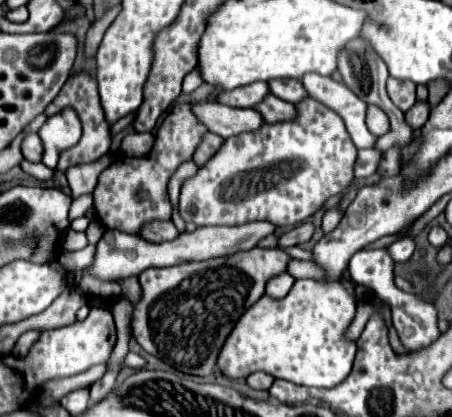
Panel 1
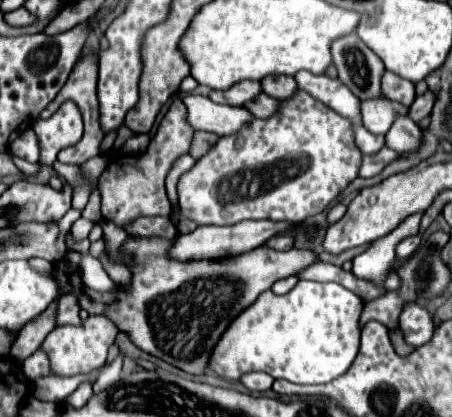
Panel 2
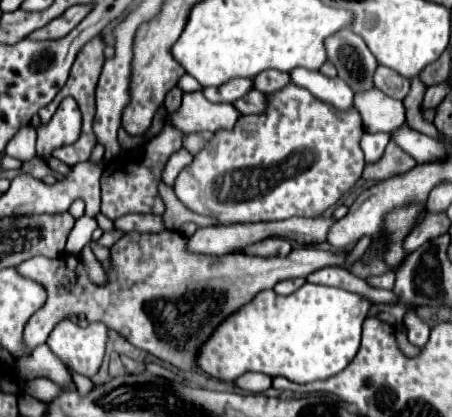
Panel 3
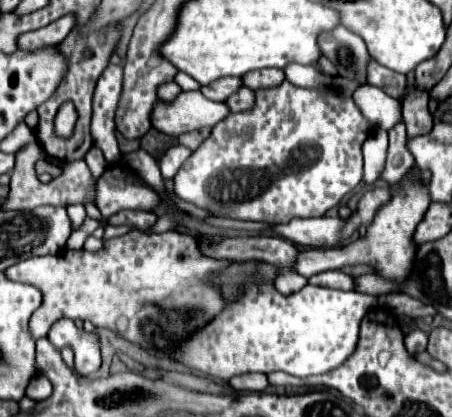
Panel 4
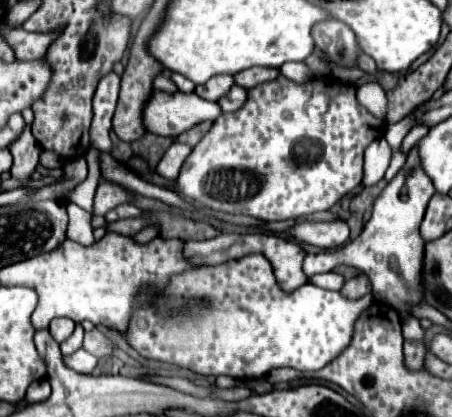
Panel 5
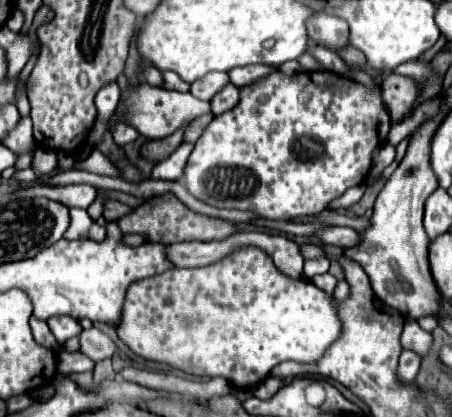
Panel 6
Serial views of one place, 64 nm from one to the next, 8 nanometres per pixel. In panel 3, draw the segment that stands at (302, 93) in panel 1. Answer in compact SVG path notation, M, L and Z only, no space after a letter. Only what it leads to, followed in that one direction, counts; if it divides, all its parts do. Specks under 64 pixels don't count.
M268 70L268 72L260 72L260 76L256 76L254 88L264 92L264 94L272 94L280 88L284 88L290 82L290 76L286 72L276 72L276 70Z

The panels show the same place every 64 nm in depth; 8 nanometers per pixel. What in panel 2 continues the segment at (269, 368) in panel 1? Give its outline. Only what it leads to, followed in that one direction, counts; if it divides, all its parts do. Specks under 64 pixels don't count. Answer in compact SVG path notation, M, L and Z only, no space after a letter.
M300 280L288 294L276 296L272 290L258 296L258 300L232 320L228 332L220 336L220 344L212 350L208 366L226 380L238 380L246 372L266 372L272 378L284 378L294 384L326 384L342 376L354 362L360 346L360 312L364 300L340 284Z

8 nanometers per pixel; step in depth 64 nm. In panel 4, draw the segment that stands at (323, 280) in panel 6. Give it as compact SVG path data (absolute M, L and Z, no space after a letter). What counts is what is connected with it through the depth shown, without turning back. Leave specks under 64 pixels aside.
M342 270L314 274L308 282L314 284L314 286L328 286L328 288L340 288L340 290L350 290L354 286L352 278L348 274L344 274Z

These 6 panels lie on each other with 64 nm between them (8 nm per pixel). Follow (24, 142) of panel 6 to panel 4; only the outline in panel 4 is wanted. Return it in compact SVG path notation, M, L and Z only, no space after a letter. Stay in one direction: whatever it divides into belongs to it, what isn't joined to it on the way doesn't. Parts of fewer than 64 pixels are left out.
M38 142L30 144L28 148L24 148L24 152L16 154L16 166L12 170L10 194L8 194L8 200L6 200L6 204L2 208L6 208L6 210L32 210L32 208L44 206L44 204L70 206L70 204L84 204L84 202L95 203L96 186L92 182L90 170L88 170L88 166L86 166L84 160L66 162L62 174L56 180L52 180L48 184L42 184L36 178L36 172L34 172L34 164L40 158L44 158L44 150L42 150L42 146Z

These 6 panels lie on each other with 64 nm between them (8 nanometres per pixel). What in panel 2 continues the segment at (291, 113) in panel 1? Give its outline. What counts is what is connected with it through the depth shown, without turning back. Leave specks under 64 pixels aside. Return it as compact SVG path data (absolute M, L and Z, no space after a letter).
M260 92L260 96L256 96L256 100L252 100L252 104L246 104L244 108L248 108L248 112L252 112L252 116L256 118L268 118L272 116L280 106L280 100Z

